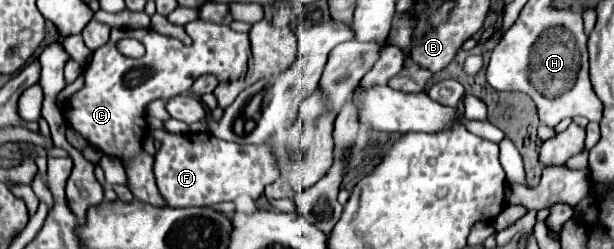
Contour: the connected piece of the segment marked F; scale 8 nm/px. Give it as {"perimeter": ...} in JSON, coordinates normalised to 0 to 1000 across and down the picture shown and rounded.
{"perimeter":[[[246,510],[249,566],[262,574],[252,622],[256,759],[275,831],[334,831],[383,807],[389,783],[422,799],[428,759],[454,719],[451,622],[438,582],[386,582],[360,566],[344,534],[275,534]]]}

